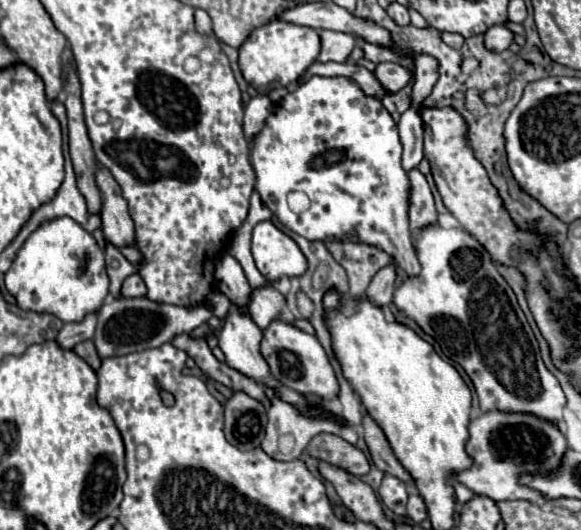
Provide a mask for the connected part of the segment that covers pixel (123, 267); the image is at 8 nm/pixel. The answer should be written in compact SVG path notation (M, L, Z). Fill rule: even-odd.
M107 242L107 248L105 248L105 262L107 262L107 274L109 274L109 280L111 280L111 296L113 298L121 298L121 286L123 286L123 280L129 276L129 274L135 274L137 268L121 254L121 250L117 246L113 246L111 242Z

